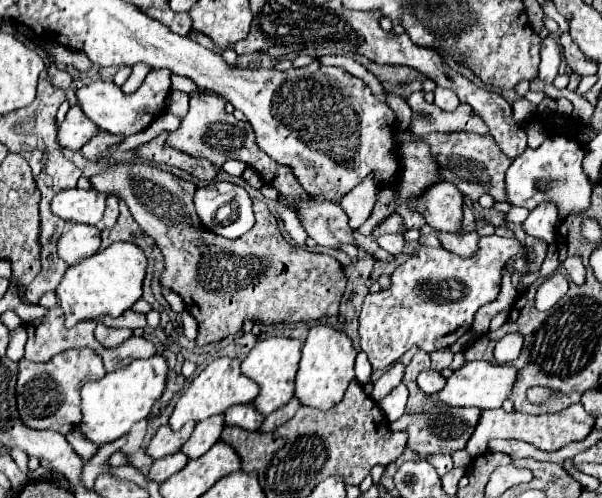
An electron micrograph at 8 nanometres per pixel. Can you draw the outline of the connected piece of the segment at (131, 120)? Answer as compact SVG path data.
M151 69L145 77L145 81L141 83L141 87L131 93L125 95L115 83L105 83L105 81L95 81L89 83L81 89L77 89L77 101L81 105L81 109L85 111L85 115L97 123L103 131L113 133L113 135L133 135L143 131L153 119L157 119L163 111L165 111L165 99L171 91L171 73L167 69Z

